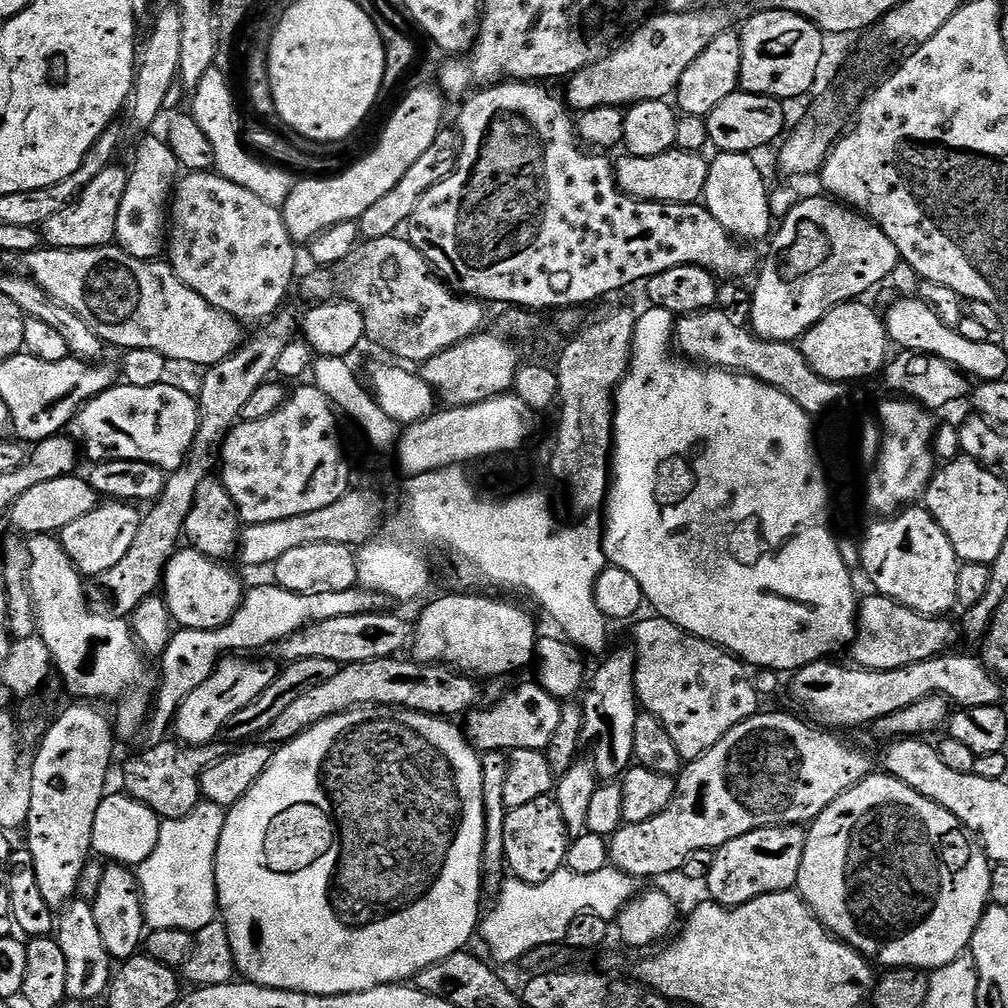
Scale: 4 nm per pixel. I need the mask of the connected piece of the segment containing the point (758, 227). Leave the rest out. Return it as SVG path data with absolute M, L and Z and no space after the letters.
M716 152L708 162L702 203L714 218L718 218L718 222L722 222L725 230L741 242L760 240L774 228L768 205L770 185L764 181L756 159L755 155L746 152Z

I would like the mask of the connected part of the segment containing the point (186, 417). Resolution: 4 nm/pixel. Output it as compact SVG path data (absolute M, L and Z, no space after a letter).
M171 382L158 386L130 386L113 383L102 394L85 402L70 423L73 441L84 440L89 461L133 460L150 462L165 473L181 468L196 438L198 400L195 395L175 388Z

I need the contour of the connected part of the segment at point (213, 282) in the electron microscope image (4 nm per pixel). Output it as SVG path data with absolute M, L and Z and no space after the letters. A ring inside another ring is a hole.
M212 170L207 172L189 172L177 183L174 195L170 200L170 235L166 240L167 263L172 265L172 272L182 283L190 286L198 294L202 294L202 298L206 298L206 302L210 306L214 306L228 316L232 316L240 321L241 325L248 326L251 320L267 321L281 311L283 304L280 303L287 298L288 287L292 284L292 275L296 272L296 251L298 251L297 245L292 241L290 234L286 230L281 209L262 202L262 198L258 198L258 194L250 194L250 190L230 182L226 177Z

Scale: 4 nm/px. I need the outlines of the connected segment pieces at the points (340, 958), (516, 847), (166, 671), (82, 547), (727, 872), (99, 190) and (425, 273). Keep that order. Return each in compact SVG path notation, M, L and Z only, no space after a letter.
M372 706L363 708L351 708L348 712L339 712L314 726L310 726L302 734L286 744L279 745L275 749L270 766L246 790L244 797L239 800L233 808L227 809L222 834L218 842L216 851L216 898L219 911L222 913L222 921L228 932L230 950L233 954L235 971L243 977L247 983L261 984L264 988L277 988L287 992L305 992L311 996L345 996L351 992L365 992L371 988L381 988L383 984L400 984L408 982L415 977L417 972L421 972L426 966L434 962L442 962L442 958L450 958L450 954L463 952L469 947L468 943L478 932L478 921L481 919L480 912L480 892L482 893L482 877L484 874L484 863L482 854L484 853L484 799L482 798L482 766L480 765L481 753L477 752L464 737L463 731L456 728L451 719L438 716L427 716L421 712L405 712L403 710L393 711L391 714L385 714Z
M552 796L534 798L534 802L526 802L526 806L510 808L506 811L506 826L502 826L502 839L506 841L504 863L513 877L527 884L546 882L546 878L554 878L568 859L570 837L562 822L562 810L558 810L558 802Z
M275 582L268 584L260 584L257 588L252 588L243 593L238 610L230 618L230 622L226 622L220 628L214 630L194 630L193 628L180 628L173 631L170 642L166 646L166 650L158 658L160 664L160 685L155 685L154 699L150 704L150 711L146 721L146 736L148 732L149 741L152 744L165 743L167 732L173 731L176 715L178 710L184 707L184 700L190 698L190 694L194 694L194 690L198 686L202 686L202 682L206 682L206 678L210 678L216 671L216 665L221 658L227 657L229 654L248 654L244 652L256 652L259 648L268 648L279 645L295 632L302 632L309 624L317 624L318 622L326 622L330 618L342 618L350 614L362 614L363 612L377 611L378 604L377 593L370 592L366 588L359 586L342 590L341 593L292 593L290 590L284 589Z
M100 502L90 514L70 522L70 526L58 533L60 545L70 562L81 577L97 576L105 570L111 570L117 562L126 558L130 545L134 543L134 534L138 534L141 513L135 512L128 502Z
M788 824L784 828L759 828L734 838L721 848L715 849L714 866L706 887L711 903L721 904L723 908L737 908L762 894L790 892L796 888L800 873L800 856L804 852L806 832L803 827Z
M113 166L102 170L102 174L98 174L90 186L82 189L72 203L58 210L54 218L46 218L42 226L43 243L50 248L99 248L111 245L118 236L116 219L120 216L120 208L122 212L126 204L129 175L127 167Z
M397 234L395 236L383 236L382 238L374 238L373 240L363 241L357 247L356 251L352 253L350 259L337 270L332 266L316 266L311 269L313 272L308 272L304 276L304 281L300 284L300 292L305 296L306 299L312 300L308 302L323 302L325 300L337 299L338 294L345 300L352 301L354 306L358 306L358 310L362 310L362 318L364 319L364 334L367 343L370 345L377 344L384 352L389 352L397 361L406 362L409 360L410 363L416 364L415 366L423 365L424 361L438 355L442 350L446 350L450 346L454 346L458 342L462 342L466 338L476 335L477 332L481 331L485 327L484 324L484 308L485 305L479 300L473 300L466 296L461 296L452 291L443 280L440 279L439 275L434 271L428 259L421 254L412 243L408 241L403 235Z

